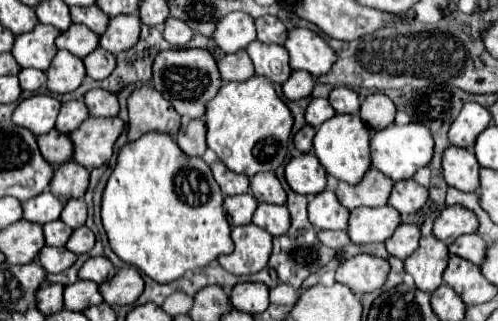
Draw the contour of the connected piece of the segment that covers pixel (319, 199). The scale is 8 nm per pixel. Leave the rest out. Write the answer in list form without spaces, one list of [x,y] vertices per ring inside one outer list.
[[[323,190],[309,202],[309,222],[319,230],[347,230],[349,210],[339,204],[335,192]]]

